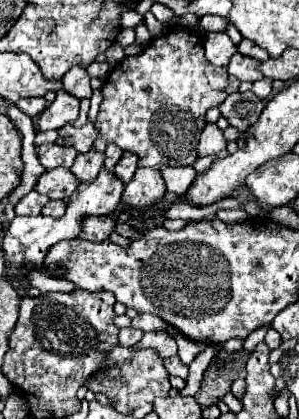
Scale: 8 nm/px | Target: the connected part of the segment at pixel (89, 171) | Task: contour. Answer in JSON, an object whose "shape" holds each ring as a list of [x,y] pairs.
{"shape":[[[89,150],[87,154],[77,156],[77,162],[71,166],[71,172],[79,182],[89,182],[99,174],[101,168],[103,168],[103,154]]]}

